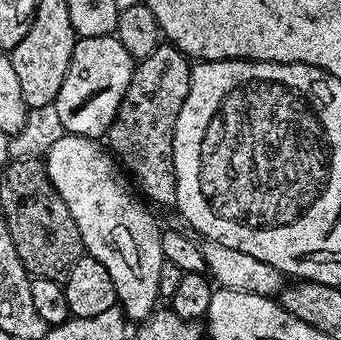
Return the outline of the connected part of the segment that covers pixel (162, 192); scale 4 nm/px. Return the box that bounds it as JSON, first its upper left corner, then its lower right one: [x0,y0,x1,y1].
[107,43,192,207]

